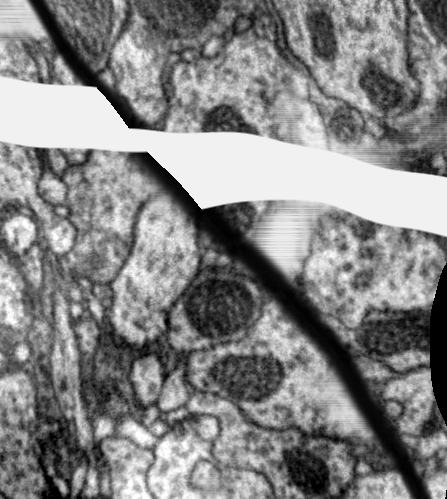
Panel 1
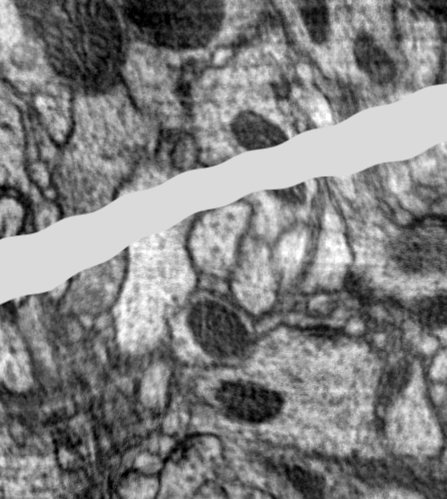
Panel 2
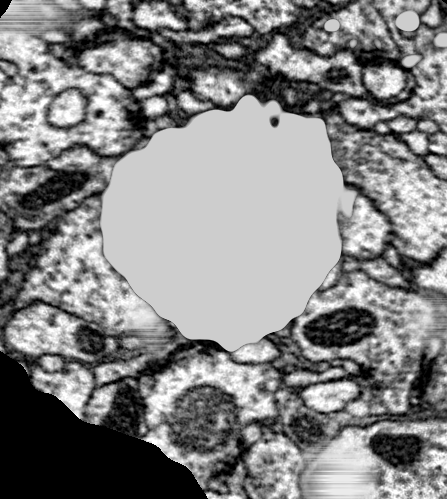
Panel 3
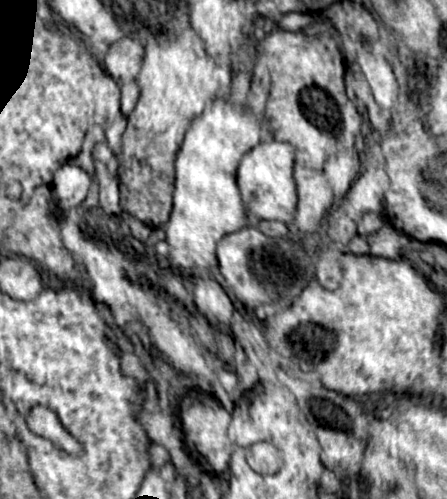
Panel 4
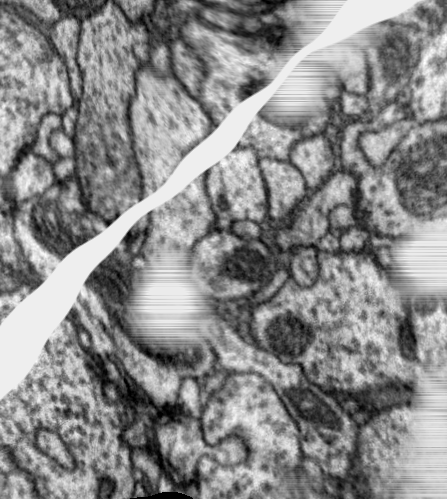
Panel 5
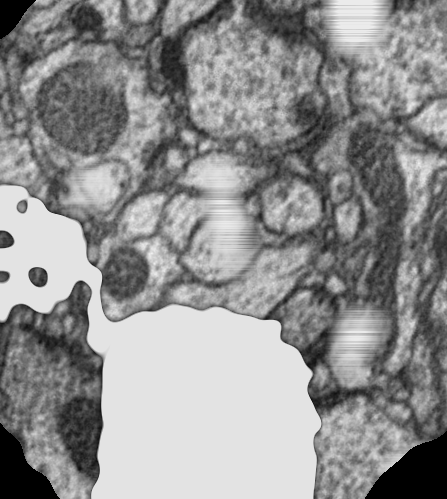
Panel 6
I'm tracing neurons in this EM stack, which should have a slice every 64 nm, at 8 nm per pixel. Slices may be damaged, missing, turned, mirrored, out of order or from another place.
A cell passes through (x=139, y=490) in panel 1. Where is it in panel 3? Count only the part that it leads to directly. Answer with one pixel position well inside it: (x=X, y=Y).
(x=132, y=60)

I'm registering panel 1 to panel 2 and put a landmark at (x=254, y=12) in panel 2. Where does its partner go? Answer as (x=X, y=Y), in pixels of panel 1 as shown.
(x=251, y=5)

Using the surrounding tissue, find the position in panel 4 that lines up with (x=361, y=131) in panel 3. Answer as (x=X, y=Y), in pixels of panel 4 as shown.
(x=122, y=179)

